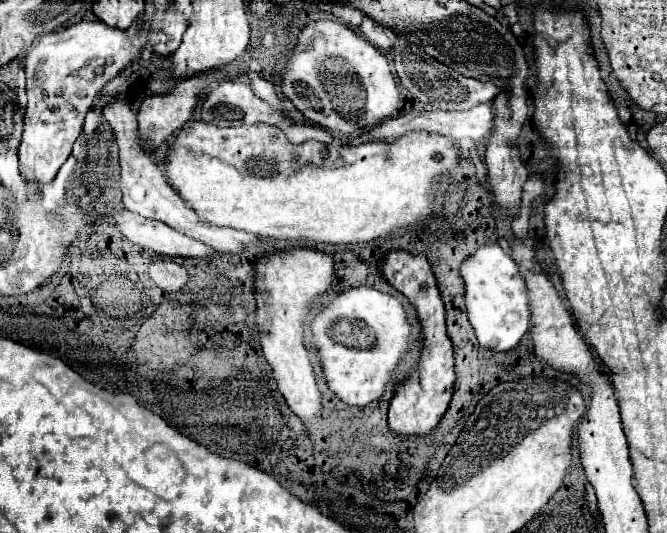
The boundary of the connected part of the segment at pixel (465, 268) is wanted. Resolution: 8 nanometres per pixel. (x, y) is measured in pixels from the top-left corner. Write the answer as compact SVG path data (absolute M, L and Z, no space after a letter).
M484 244L462 262L458 274L464 280L464 304L478 344L494 352L512 350L530 328L526 284L512 258L498 244Z

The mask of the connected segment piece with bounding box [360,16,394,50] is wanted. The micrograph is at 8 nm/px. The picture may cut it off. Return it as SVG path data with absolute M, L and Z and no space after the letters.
M368 16L362 18L360 32L364 34L364 38L366 38L368 42L372 42L374 46L378 46L380 50L392 50L392 44L394 44L394 42L388 38L388 34L384 32L384 28L382 28L378 22L374 22L372 18L368 18Z

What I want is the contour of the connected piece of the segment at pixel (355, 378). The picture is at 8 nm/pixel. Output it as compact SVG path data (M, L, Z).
M350 288L332 298L312 320L312 342L318 350L322 376L330 392L350 406L366 406L378 400L390 382L390 372L402 360L410 344L410 324L396 296L382 294L374 288Z

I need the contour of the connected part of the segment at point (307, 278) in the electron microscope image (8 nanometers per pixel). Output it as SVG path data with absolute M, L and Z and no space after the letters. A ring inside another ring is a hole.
M290 248L264 254L254 264L256 330L266 362L270 364L278 390L300 420L314 418L322 408L314 370L304 348L304 320L310 316L310 300L324 294L332 284L332 256L314 248Z

